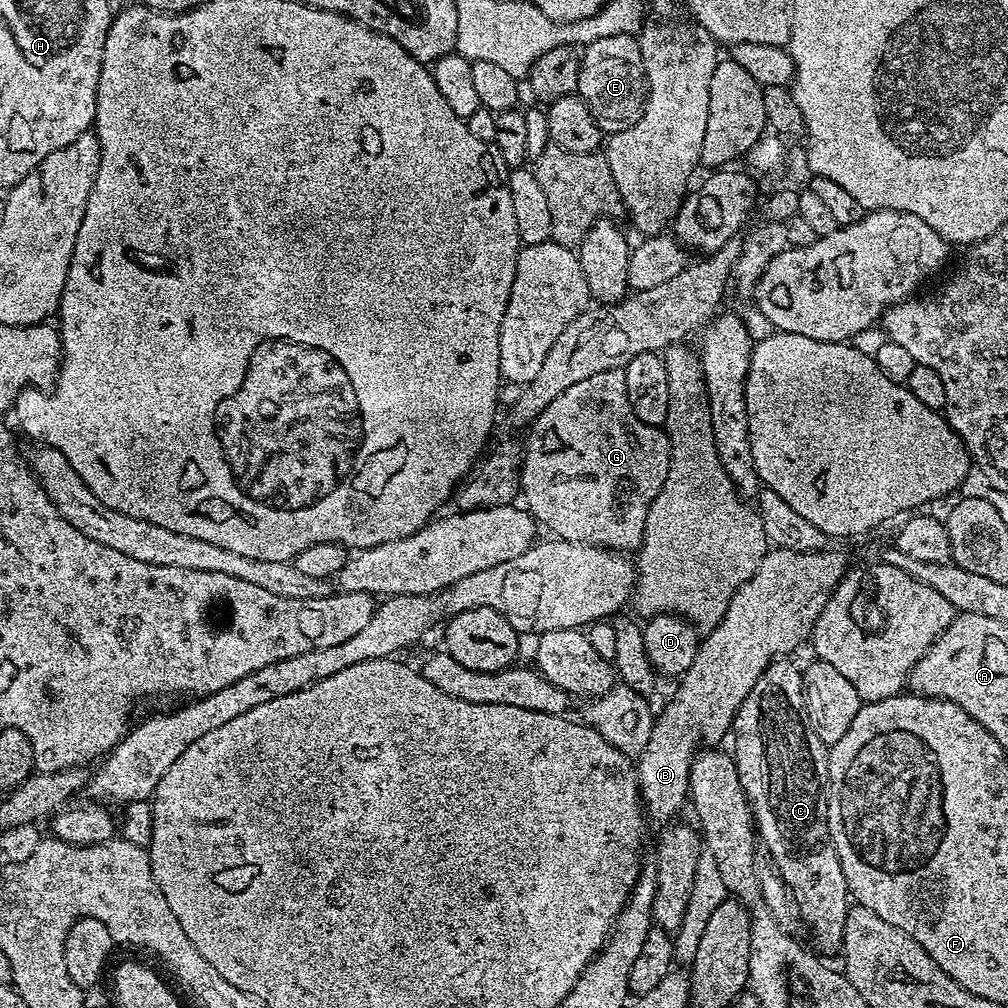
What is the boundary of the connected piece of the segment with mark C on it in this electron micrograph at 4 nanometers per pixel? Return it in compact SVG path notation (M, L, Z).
M777 658L768 664L764 673L758 678L758 682L754 682L754 686L742 702L741 708L737 710L730 732L731 735L736 735L736 750L734 749L736 770L741 790L744 792L746 800L750 802L751 816L755 831L758 833L759 843L761 845L764 843L765 850L772 855L773 861L771 860L771 863L774 865L776 873L784 879L784 885L788 887L788 894L791 896L795 911L798 913L798 920L800 916L801 922L808 927L813 942L824 952L839 953L844 947L844 923L850 907L850 893L846 878L842 874L842 866L836 848L832 844L832 835L828 832L828 793L826 789L828 787L829 749L818 738L818 734L814 734L808 721L808 711L804 705L804 673L801 665L796 665L792 658Z

